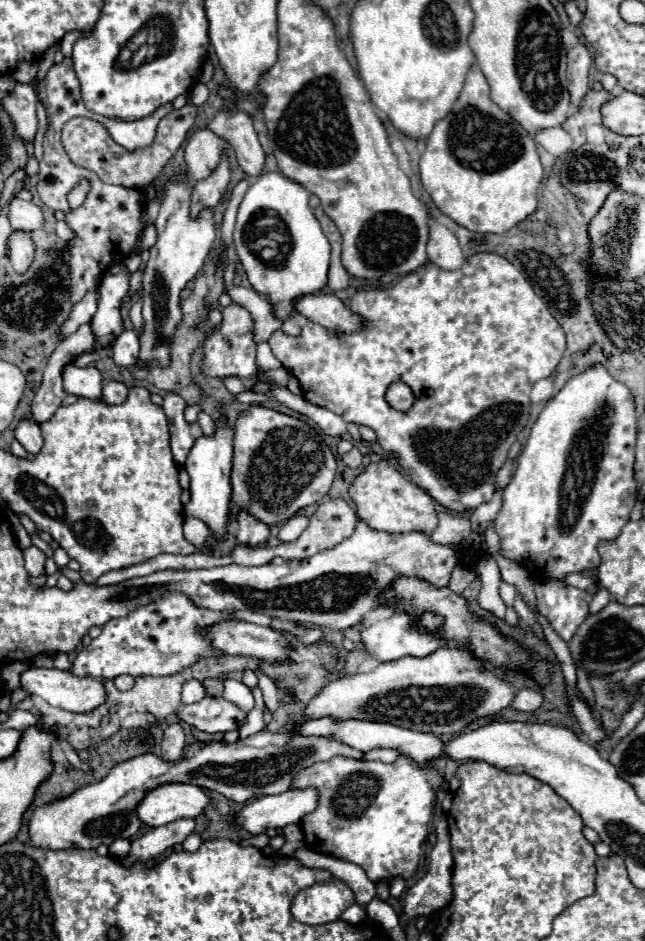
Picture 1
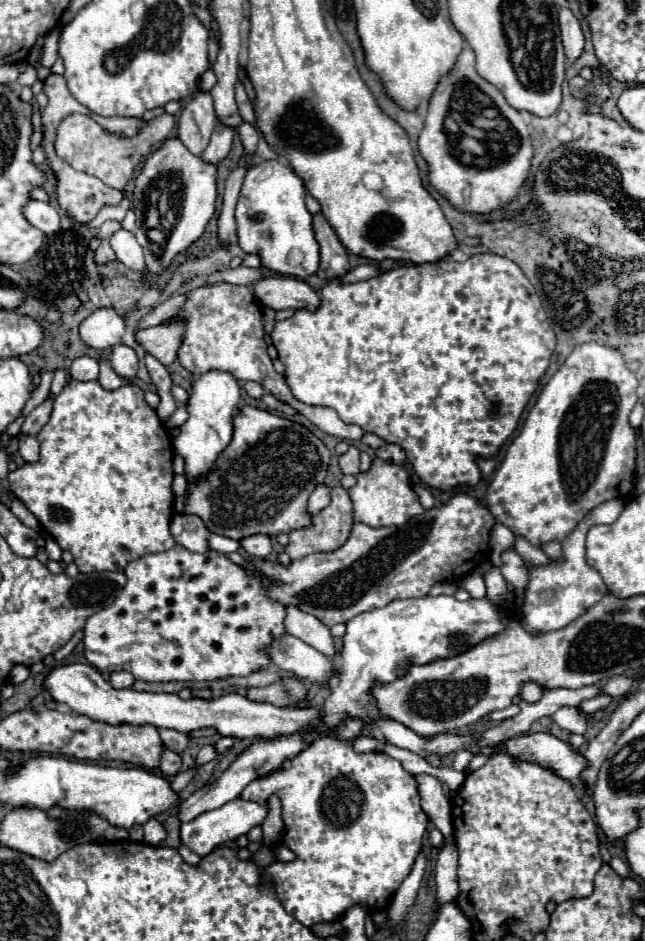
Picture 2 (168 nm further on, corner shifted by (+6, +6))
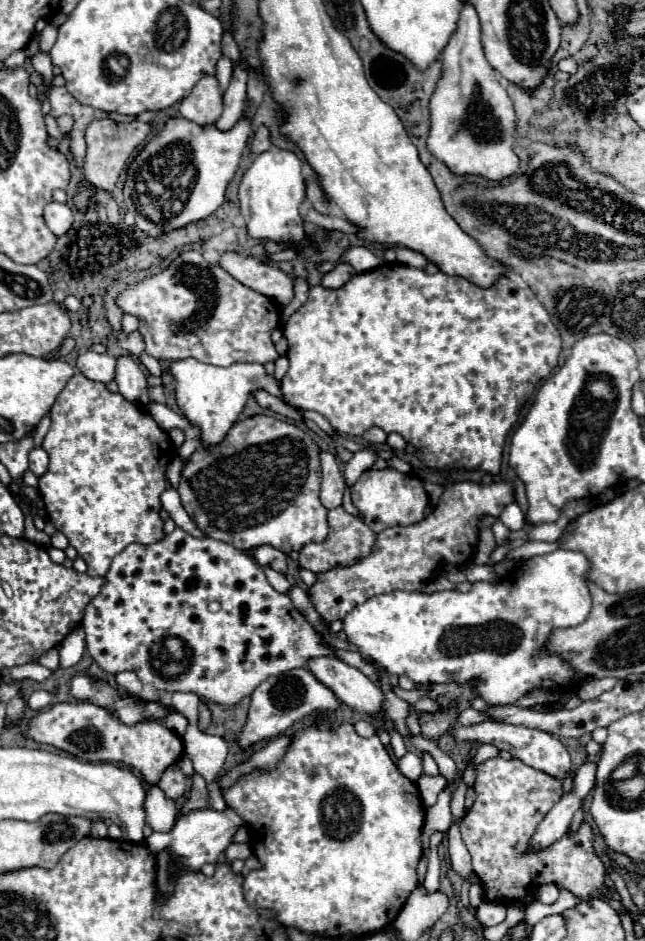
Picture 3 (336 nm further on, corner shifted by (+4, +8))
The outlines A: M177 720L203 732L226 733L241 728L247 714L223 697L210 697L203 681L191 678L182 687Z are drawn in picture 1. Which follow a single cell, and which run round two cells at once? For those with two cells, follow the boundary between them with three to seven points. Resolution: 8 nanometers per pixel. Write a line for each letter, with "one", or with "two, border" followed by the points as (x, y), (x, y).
A: two, border (207, 695), (193, 703), (180, 705)

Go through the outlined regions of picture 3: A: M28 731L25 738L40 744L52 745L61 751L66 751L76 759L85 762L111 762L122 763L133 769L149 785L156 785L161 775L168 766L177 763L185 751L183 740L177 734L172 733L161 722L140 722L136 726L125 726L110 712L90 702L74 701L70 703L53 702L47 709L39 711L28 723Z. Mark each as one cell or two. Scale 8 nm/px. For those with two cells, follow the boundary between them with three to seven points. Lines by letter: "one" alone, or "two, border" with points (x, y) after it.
A: one

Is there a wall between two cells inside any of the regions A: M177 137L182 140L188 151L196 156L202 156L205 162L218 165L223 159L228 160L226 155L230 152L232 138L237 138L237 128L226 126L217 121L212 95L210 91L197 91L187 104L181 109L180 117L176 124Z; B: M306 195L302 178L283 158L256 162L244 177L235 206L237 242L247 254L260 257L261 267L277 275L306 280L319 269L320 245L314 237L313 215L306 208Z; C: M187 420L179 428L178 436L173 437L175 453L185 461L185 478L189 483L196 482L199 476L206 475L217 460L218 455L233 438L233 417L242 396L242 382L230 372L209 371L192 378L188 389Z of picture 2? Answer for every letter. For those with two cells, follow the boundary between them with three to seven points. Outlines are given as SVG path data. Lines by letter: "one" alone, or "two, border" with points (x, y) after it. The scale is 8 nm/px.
A: two, border (217, 121), (209, 141), (201, 154)
B: one
C: one

